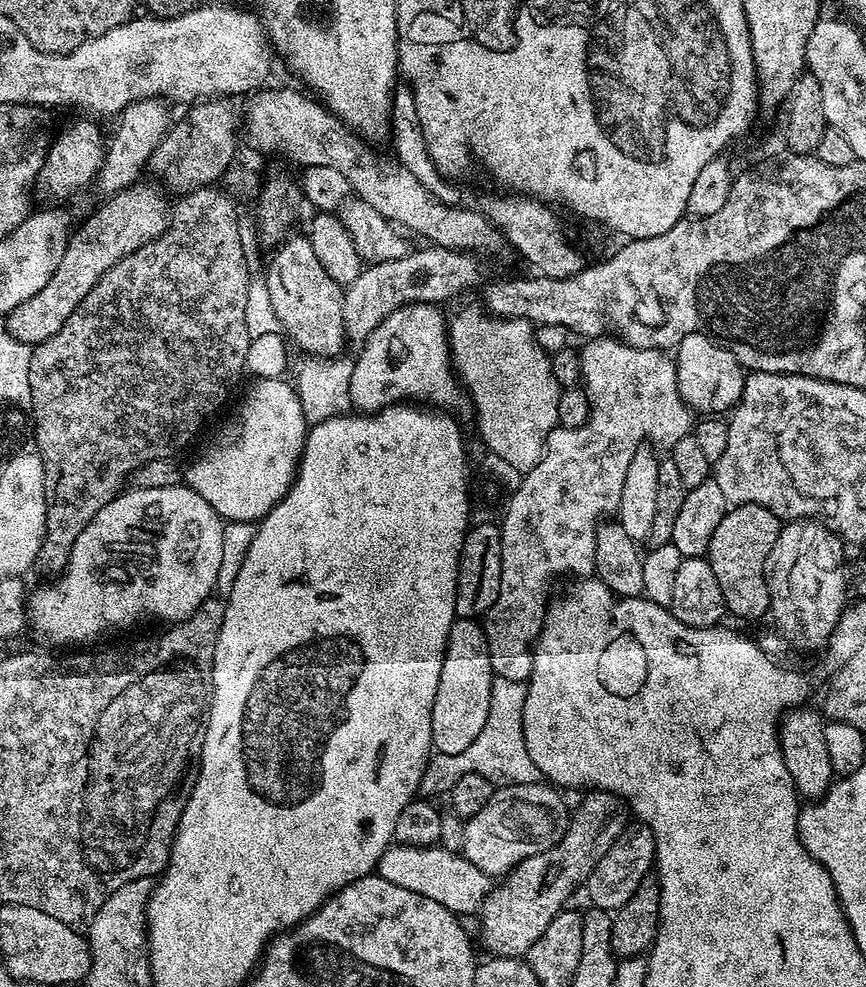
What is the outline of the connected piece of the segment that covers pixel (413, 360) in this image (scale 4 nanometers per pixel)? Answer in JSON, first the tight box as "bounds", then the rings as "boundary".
{"bounds":[350,304,462,414],"boundary":[[[408,304],[394,310],[369,334],[360,352],[354,356],[354,374],[350,374],[350,402],[352,408],[360,414],[379,412],[392,404],[405,402],[423,402],[440,410],[452,410],[456,404],[456,395],[461,395],[462,388],[452,366],[448,346],[446,316],[439,312],[436,304]]]}

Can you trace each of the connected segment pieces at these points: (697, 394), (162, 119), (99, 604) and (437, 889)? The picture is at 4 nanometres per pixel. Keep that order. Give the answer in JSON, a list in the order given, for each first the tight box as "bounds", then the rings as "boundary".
[{"bounds":[674,332,745,418],"boundary":[[[699,332],[682,338],[682,342],[674,349],[674,359],[678,394],[693,413],[716,418],[721,414],[731,413],[732,409],[740,403],[745,369],[734,358],[731,350],[723,348],[712,337],[704,336]]]},{"bounds":[94,99,170,197],"boundary":[[[159,99],[139,100],[119,113],[115,121],[116,133],[112,140],[110,136],[110,143],[104,154],[104,165],[94,181],[94,188],[101,192],[101,197],[113,196],[141,179],[140,171],[143,173],[147,169],[150,154],[154,154],[158,142],[170,127],[167,107],[169,108],[169,105]]]},{"bounds":[26,482,225,645],"boundary":[[[181,482],[174,486],[162,486],[161,488],[138,488],[129,487],[121,491],[98,514],[94,514],[92,521],[78,534],[74,546],[70,550],[70,558],[64,571],[59,573],[51,582],[44,582],[41,588],[36,588],[27,593],[26,596],[26,620],[42,639],[46,640],[49,645],[54,645],[57,640],[85,640],[89,636],[95,636],[98,632],[104,631],[104,628],[112,627],[114,624],[127,623],[128,620],[135,619],[135,616],[143,613],[154,613],[161,621],[179,622],[187,620],[190,614],[198,606],[202,606],[204,600],[209,599],[216,592],[216,579],[218,578],[218,562],[222,562],[222,534],[224,533],[225,521],[220,519],[220,515],[187,483]]]},{"bounds":[378,843,494,914],"boundary":[[[393,843],[382,854],[378,874],[386,878],[386,882],[394,882],[394,886],[402,886],[406,890],[414,890],[414,894],[422,894],[422,898],[434,898],[434,902],[442,902],[446,910],[457,914],[479,913],[483,900],[494,887],[493,877],[478,870],[478,866],[471,864],[460,852],[451,852],[442,846],[420,847]]]}]

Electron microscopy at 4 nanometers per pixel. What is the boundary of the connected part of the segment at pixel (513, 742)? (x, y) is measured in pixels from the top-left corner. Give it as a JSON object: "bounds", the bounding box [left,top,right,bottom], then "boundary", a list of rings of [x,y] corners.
{"bounds":[420,676,541,798],"boundary":[[[496,676],[492,681],[489,716],[482,732],[460,754],[433,755],[422,774],[420,792],[428,798],[436,798],[434,796],[439,792],[451,793],[454,782],[458,782],[462,774],[482,774],[482,778],[494,786],[537,783],[541,774],[530,758],[530,750],[526,750],[526,738],[522,730],[522,710],[526,706],[527,693],[528,685],[525,681],[510,682],[510,678]]]}

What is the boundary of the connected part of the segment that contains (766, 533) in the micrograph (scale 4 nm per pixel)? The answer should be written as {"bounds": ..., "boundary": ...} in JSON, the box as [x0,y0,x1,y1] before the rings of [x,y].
{"bounds":[706,504,782,620],"boundary":[[[737,504],[729,507],[728,513],[718,522],[718,530],[714,530],[714,538],[710,538],[710,546],[706,558],[710,562],[710,570],[714,570],[714,578],[718,578],[718,586],[722,589],[725,609],[732,612],[740,620],[760,620],[769,615],[772,599],[768,593],[766,569],[770,550],[774,550],[774,542],[778,538],[782,521],[766,506],[757,504]]]}

